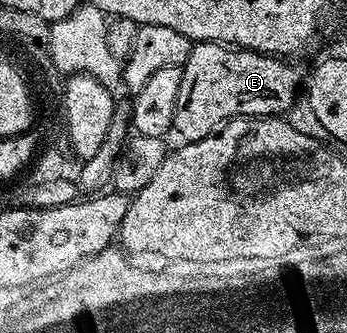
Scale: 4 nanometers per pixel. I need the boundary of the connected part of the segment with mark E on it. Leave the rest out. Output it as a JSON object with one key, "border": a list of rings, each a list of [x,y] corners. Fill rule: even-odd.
{"border":[[[198,42],[190,49],[185,65],[181,67],[179,97],[175,99],[173,130],[182,143],[198,142],[214,133],[230,118],[271,118],[284,115],[298,101],[297,89],[303,86],[303,70],[292,66],[292,61],[281,56],[260,54],[219,42]]]}

